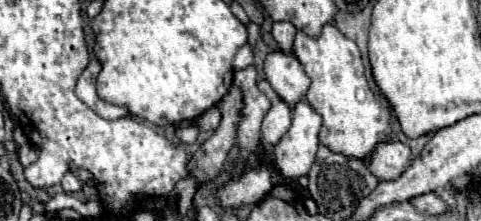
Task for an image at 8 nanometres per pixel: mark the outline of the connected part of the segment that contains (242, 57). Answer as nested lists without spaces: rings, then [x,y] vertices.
[[[246,43],[234,57],[234,71],[240,71],[240,69],[246,69],[250,63],[254,61],[252,57],[252,47]]]

